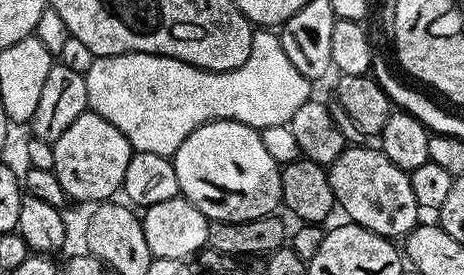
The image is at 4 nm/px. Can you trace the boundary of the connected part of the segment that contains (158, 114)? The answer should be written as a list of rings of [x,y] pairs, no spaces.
[[[271,30],[252,31],[249,58],[228,72],[210,72],[168,56],[130,52],[96,58],[85,75],[87,107],[90,111],[113,122],[113,126],[125,134],[134,151],[170,157],[174,157],[189,133],[211,120],[232,120],[257,129],[290,124],[293,114],[297,114],[297,110],[313,96],[312,81],[307,80],[305,74],[293,66],[293,62],[289,62],[278,35]]]

